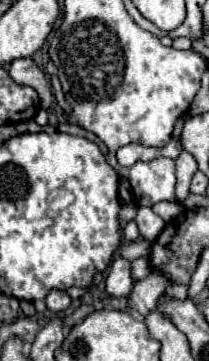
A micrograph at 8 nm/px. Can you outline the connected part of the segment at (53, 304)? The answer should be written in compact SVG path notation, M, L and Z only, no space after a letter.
M51 290L51 292L47 294L45 302L47 302L47 308L49 308L51 312L63 312L63 310L69 308L71 298L69 298L65 292L61 292L61 290Z

